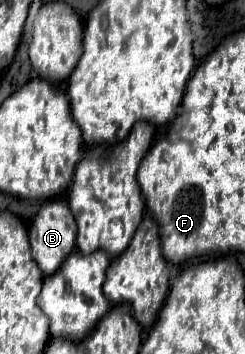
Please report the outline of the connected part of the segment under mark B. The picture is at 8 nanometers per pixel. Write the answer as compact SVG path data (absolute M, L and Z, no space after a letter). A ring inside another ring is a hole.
M64 200L46 202L30 226L32 258L44 272L54 274L76 248L76 222Z

